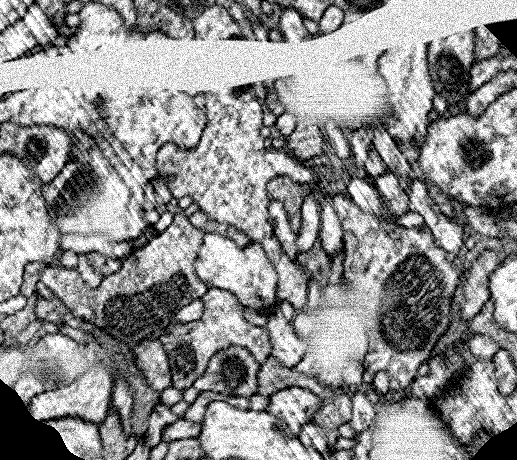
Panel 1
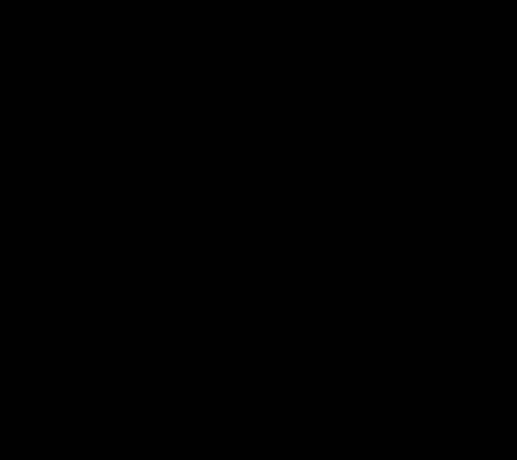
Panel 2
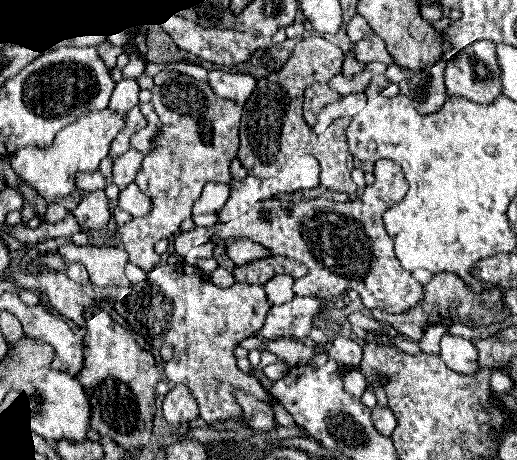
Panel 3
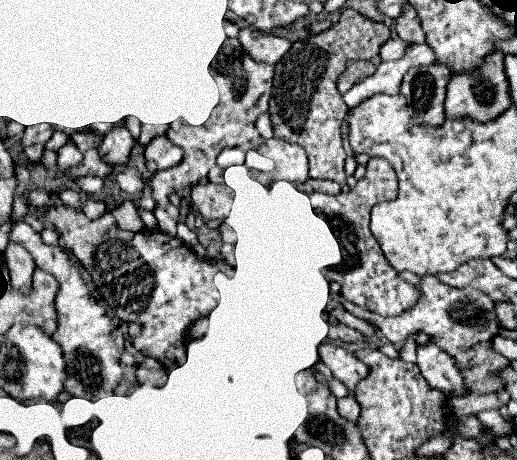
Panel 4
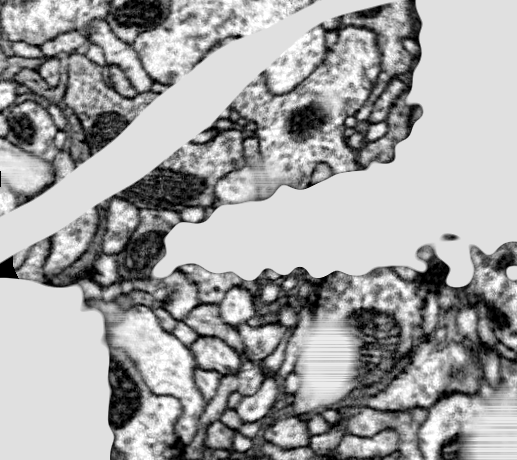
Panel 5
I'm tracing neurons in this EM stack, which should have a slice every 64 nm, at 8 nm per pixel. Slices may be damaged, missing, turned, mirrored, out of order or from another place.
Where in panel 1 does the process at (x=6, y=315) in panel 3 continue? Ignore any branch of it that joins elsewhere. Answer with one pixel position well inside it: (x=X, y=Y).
(x=482, y=348)

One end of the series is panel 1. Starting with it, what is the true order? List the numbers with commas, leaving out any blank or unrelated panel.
1, 5, 4, 3

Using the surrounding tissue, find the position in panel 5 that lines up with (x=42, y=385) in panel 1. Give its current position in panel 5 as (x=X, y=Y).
(x=7, y=134)

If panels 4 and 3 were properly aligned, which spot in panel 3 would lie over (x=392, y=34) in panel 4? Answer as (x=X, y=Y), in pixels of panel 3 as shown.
(x=353, y=60)

